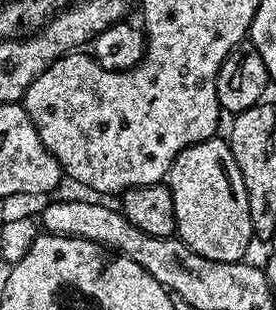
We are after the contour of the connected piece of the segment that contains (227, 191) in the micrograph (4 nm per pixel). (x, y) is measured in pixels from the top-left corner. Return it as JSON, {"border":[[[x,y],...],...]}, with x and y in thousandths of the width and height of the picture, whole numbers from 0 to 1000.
{"border":[[[783,439],[667,477],[627,516],[598,594],[627,632],[634,755],[703,819],[790,845],[880,842],[924,739],[902,710],[888,581],[819,442]]]}

